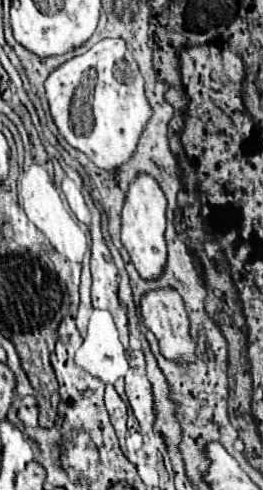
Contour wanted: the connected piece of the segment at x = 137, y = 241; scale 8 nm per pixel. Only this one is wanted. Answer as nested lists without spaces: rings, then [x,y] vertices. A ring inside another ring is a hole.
[[[142,173],[140,177],[136,177],[136,181],[130,185],[126,193],[126,203],[122,209],[122,245],[130,253],[130,259],[140,277],[146,281],[156,281],[164,275],[168,259],[164,231],[166,231],[166,197],[158,187],[158,183]]]

